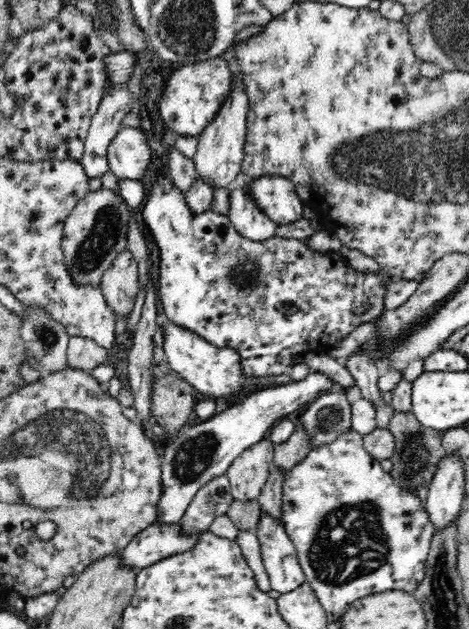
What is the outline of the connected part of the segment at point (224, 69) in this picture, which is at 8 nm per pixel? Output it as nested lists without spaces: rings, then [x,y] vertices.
[[[222,57],[178,66],[169,76],[159,103],[161,118],[166,126],[177,135],[197,137],[202,134],[202,131],[216,118],[226,98],[232,94],[233,76],[228,61]]]

